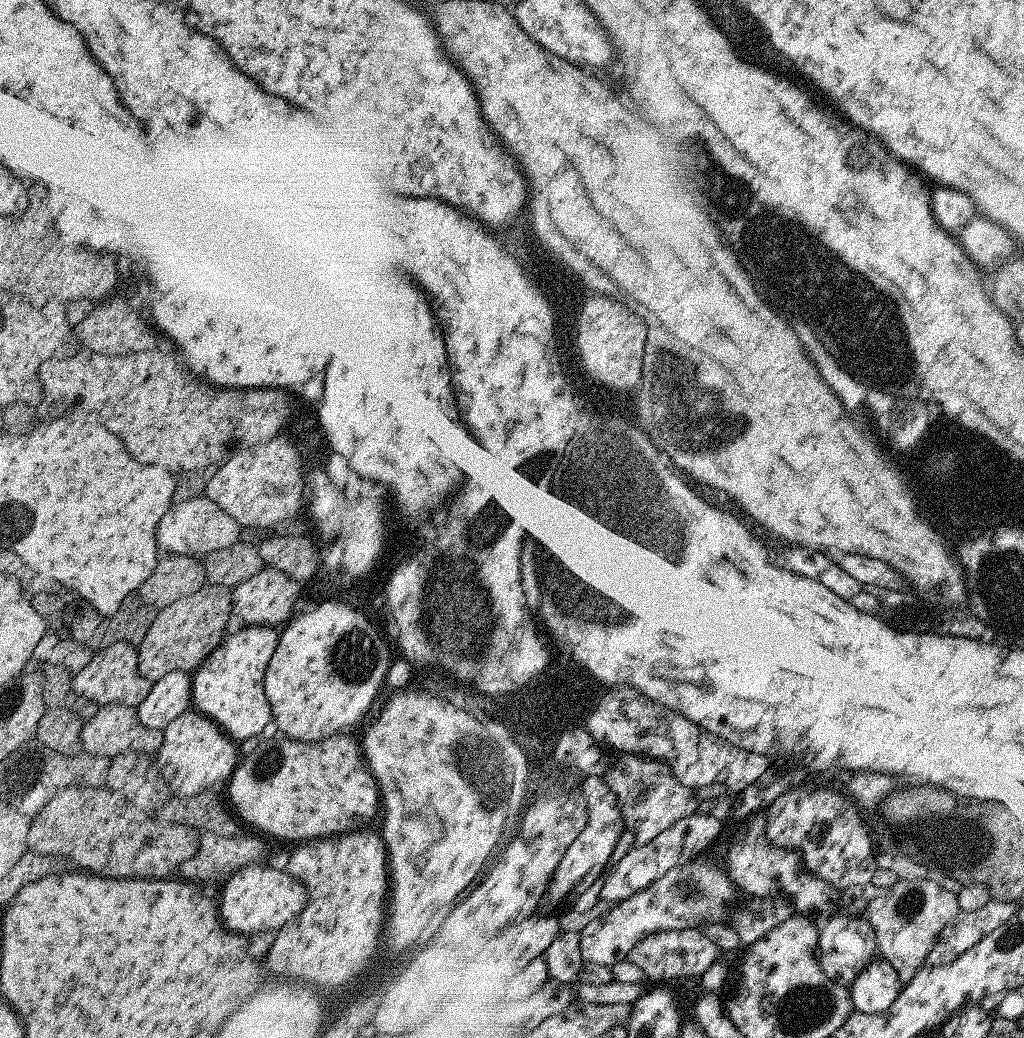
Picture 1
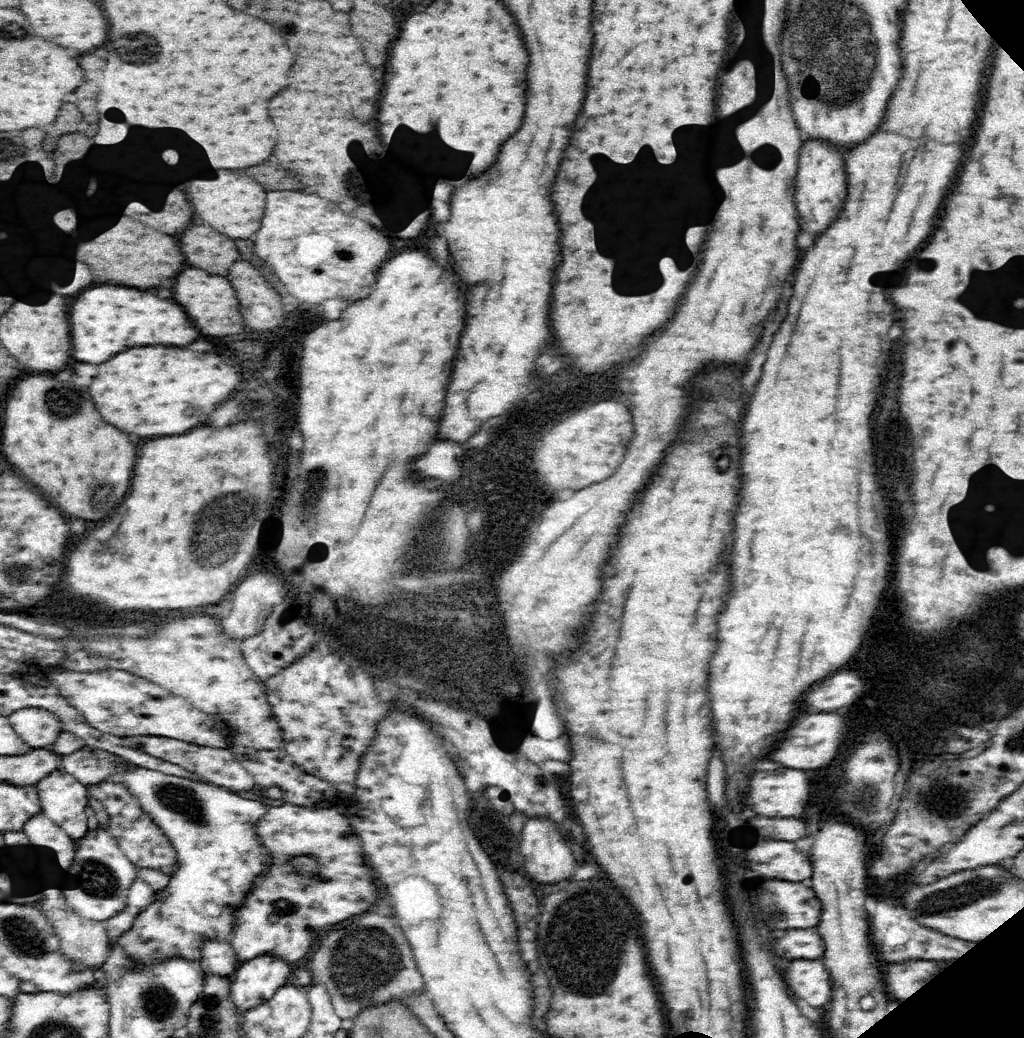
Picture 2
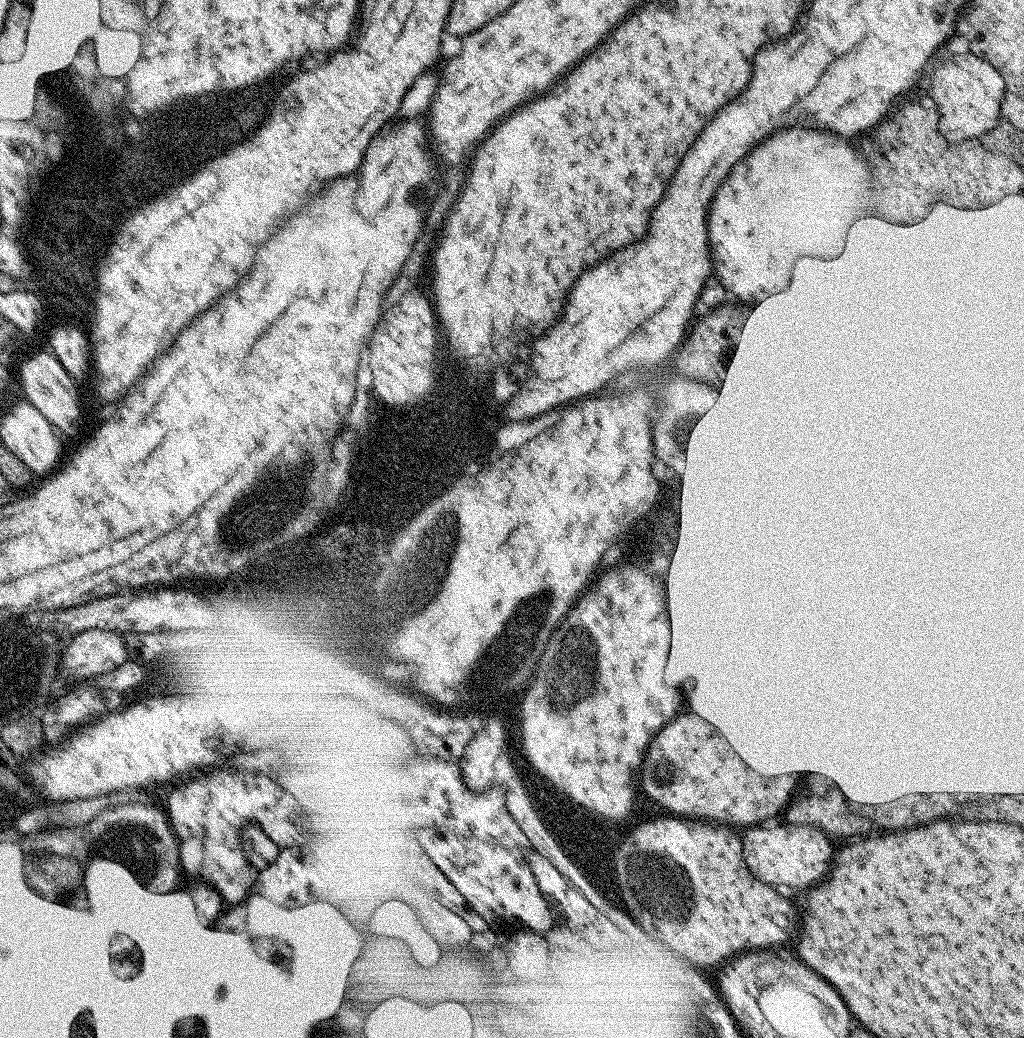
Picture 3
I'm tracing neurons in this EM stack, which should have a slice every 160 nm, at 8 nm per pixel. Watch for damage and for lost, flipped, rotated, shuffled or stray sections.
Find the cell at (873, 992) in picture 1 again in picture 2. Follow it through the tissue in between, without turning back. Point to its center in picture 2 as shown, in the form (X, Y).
(254, 982)

